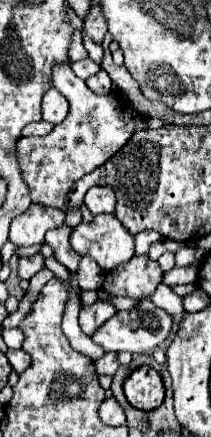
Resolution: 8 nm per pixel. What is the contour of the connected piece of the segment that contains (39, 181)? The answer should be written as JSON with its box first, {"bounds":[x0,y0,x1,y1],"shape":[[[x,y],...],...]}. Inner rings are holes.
{"bounds":[17,65,147,209],"shape":[[[69,65],[55,67],[53,87],[59,89],[71,105],[67,119],[55,125],[45,137],[23,137],[17,143],[17,157],[33,203],[63,209],[65,197],[73,183],[107,163],[133,137],[135,131],[147,129],[147,119],[135,111],[121,93],[93,93],[85,81],[71,71]]]}

